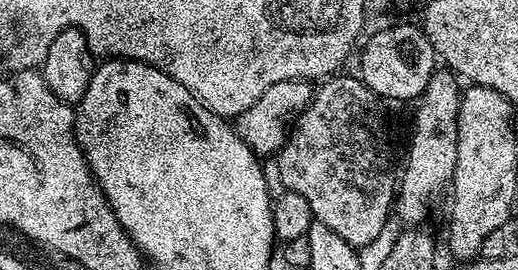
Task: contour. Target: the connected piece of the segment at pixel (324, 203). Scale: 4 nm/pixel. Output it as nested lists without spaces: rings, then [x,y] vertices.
[[[334,74],[324,81],[313,94],[313,101],[293,121],[289,136],[277,160],[277,172],[288,191],[307,198],[313,219],[335,230],[339,238],[351,242],[356,249],[367,246],[378,237],[385,224],[390,223],[395,208],[395,172],[393,176],[393,148],[385,129],[382,101],[356,75]]]

